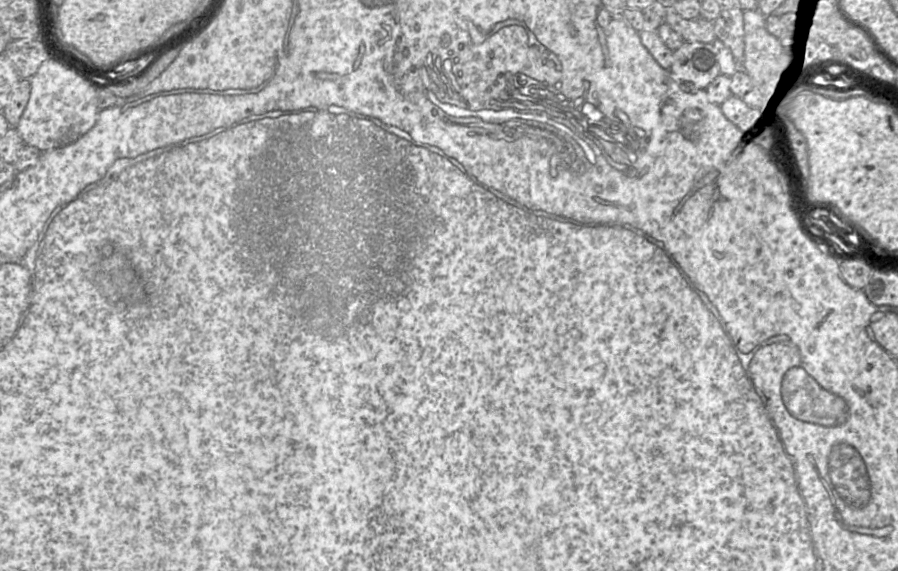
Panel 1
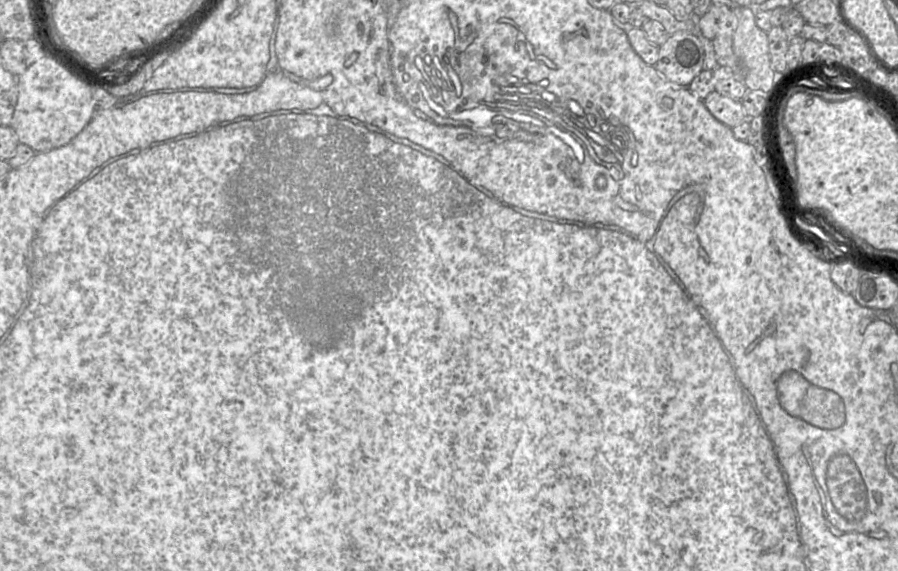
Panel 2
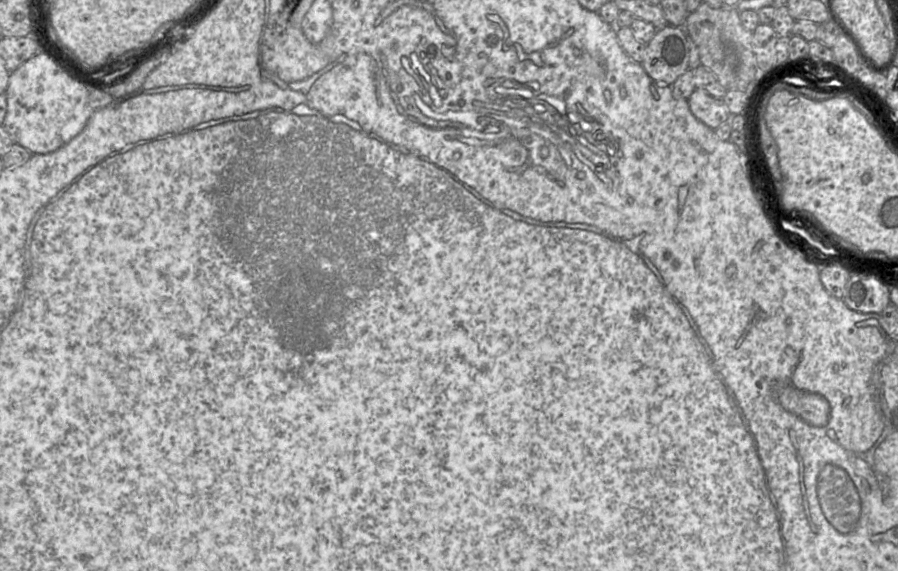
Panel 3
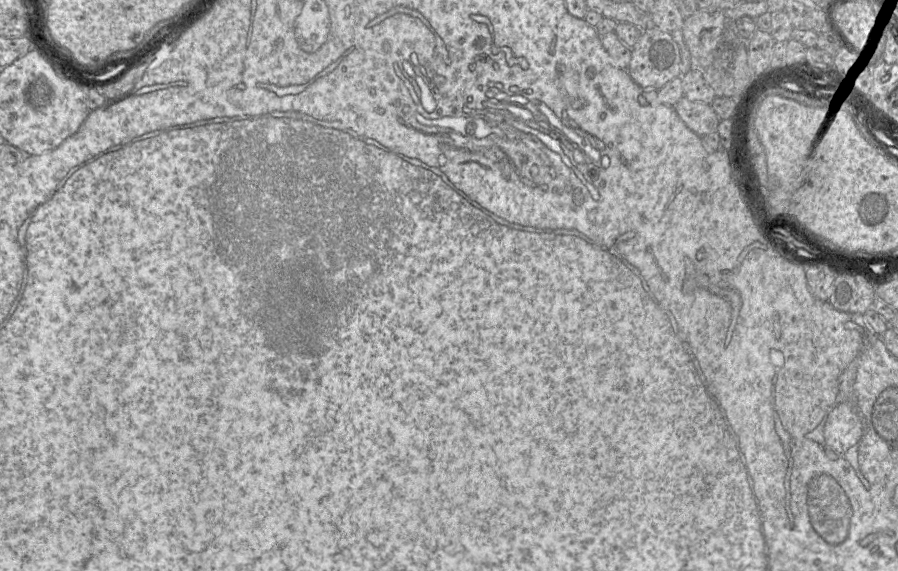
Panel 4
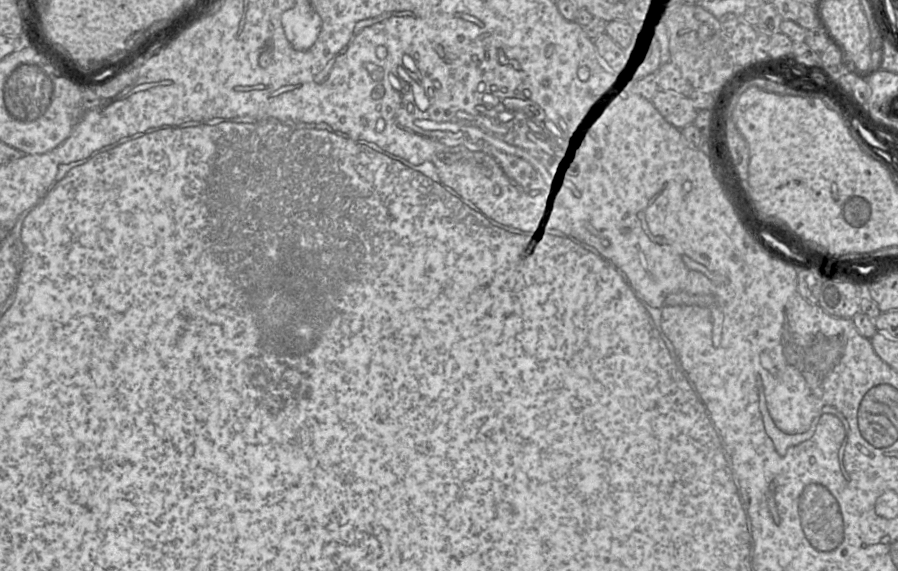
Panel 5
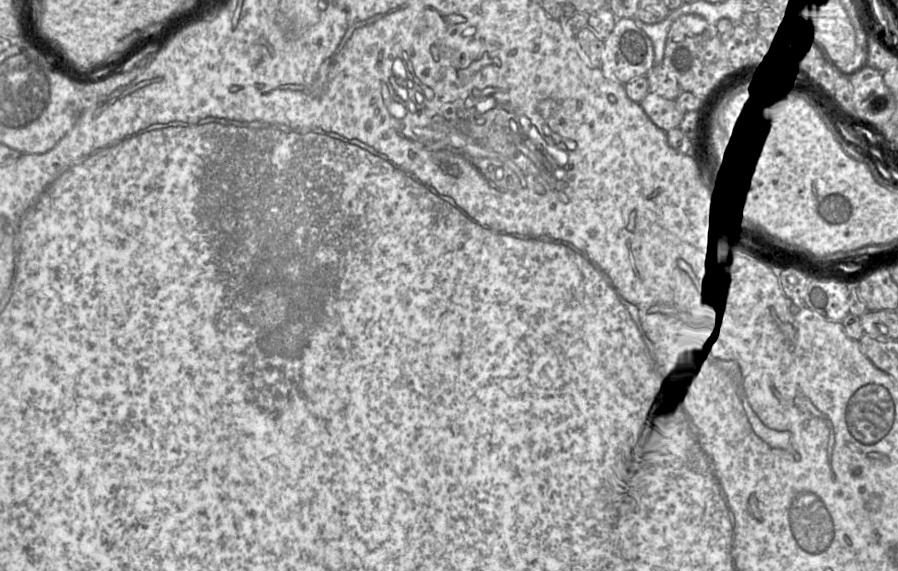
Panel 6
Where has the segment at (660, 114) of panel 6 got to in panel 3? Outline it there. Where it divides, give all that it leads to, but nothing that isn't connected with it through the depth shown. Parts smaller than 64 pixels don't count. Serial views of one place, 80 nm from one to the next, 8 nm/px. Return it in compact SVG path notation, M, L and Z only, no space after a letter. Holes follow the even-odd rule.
M696 89L688 105L692 114L711 129L719 127L731 114L723 100L713 98L704 89Z

